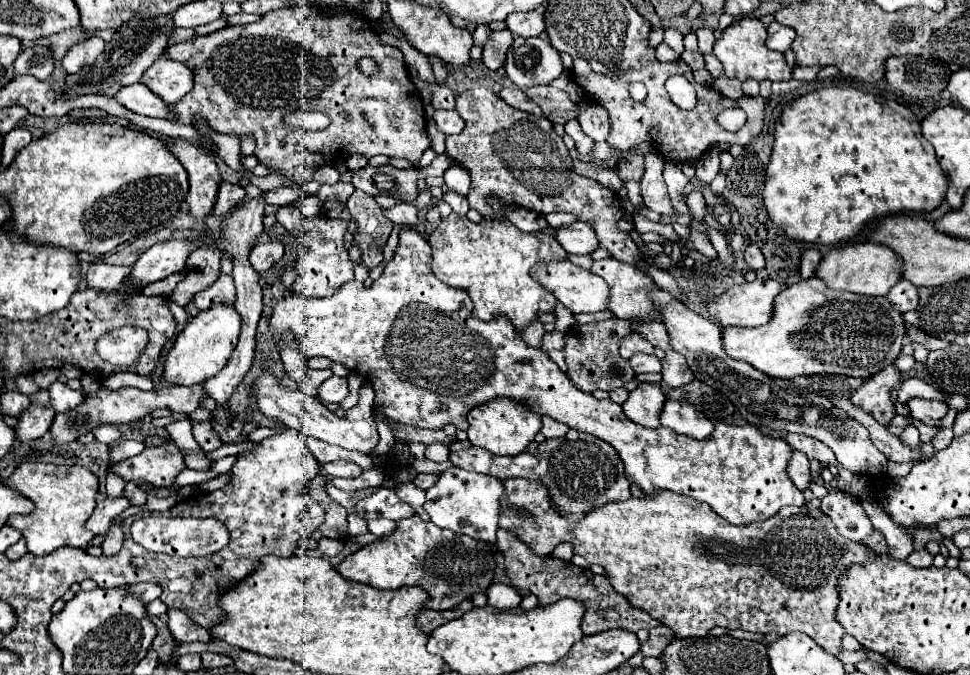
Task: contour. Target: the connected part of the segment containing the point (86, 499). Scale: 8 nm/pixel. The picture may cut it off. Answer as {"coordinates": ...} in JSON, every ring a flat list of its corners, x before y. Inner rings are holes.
{"coordinates":[[22,463,6,485,20,491,36,503,36,511,30,515,14,515,8,525,18,529,26,539,26,547,32,555,48,555,58,547,82,547,86,549,96,537,86,529,86,521,96,507,98,477,82,465,46,465,46,463]]}

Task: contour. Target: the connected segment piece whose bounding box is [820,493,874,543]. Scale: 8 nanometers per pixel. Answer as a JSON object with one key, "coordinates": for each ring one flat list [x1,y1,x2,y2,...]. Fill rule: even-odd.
{"coordinates":[[848,493,826,495,822,499,820,509,832,517,832,521,838,525,838,531,846,539,862,543,864,539,870,537,870,533,874,533,874,527,868,515,864,513,860,501]]}

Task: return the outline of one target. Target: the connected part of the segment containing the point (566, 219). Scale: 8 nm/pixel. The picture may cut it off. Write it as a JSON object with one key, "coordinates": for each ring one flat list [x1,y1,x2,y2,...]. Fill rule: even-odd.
{"coordinates":[[550,213,546,215,546,221,550,227,564,227,576,221,576,217,572,213]]}

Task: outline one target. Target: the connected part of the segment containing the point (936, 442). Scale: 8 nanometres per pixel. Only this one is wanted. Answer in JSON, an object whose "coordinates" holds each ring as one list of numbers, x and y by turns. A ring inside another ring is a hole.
{"coordinates":[[940,428,931,443,934,448,939,451,948,447,953,438,954,433,952,429]]}

